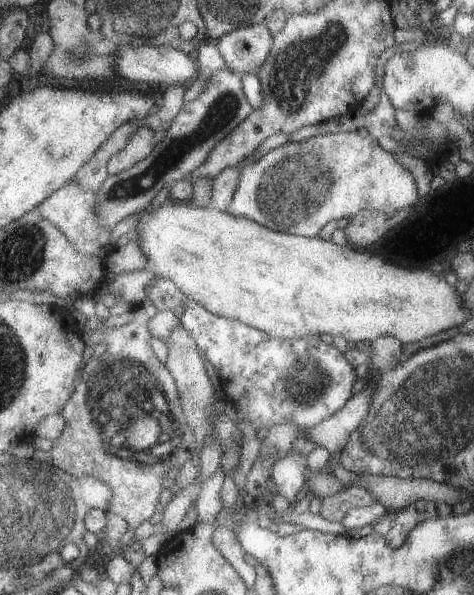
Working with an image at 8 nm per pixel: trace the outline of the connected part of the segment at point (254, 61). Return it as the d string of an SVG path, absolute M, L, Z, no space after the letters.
M264 24L242 27L219 40L229 68L244 74L258 74L275 45L275 34Z

